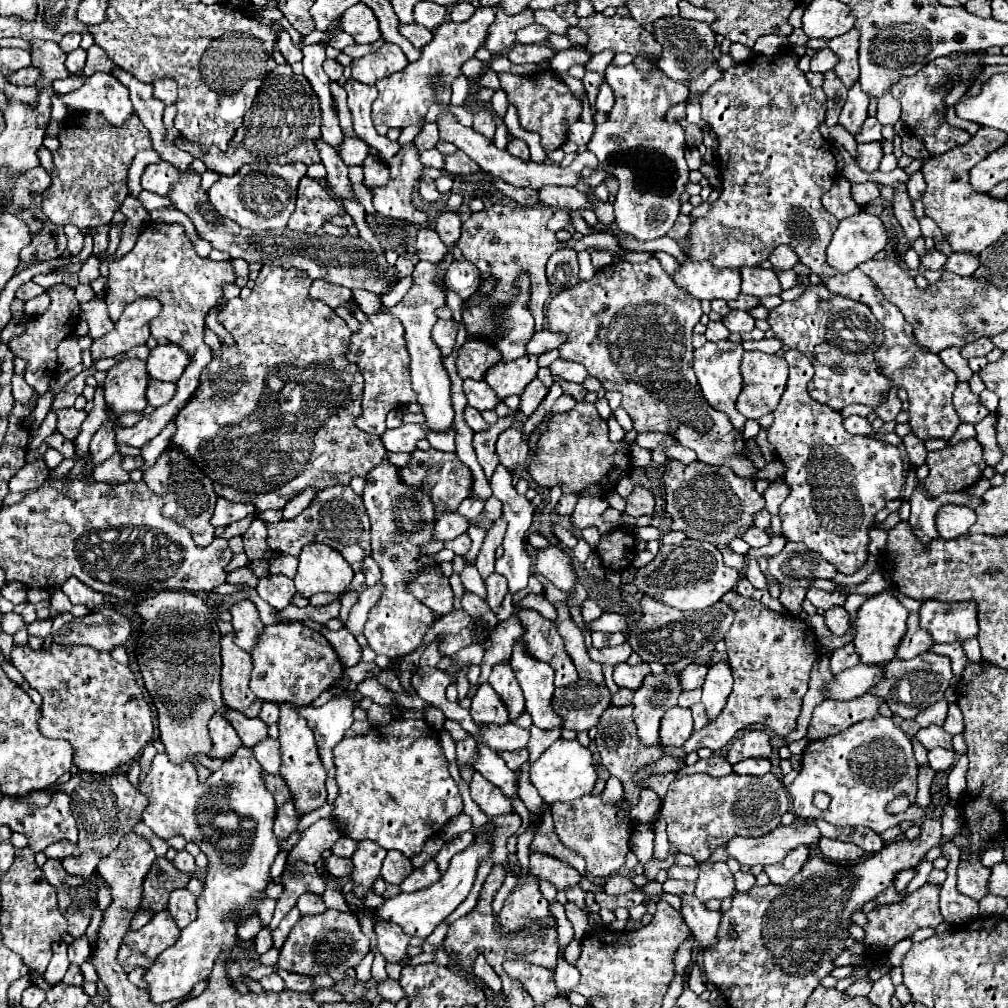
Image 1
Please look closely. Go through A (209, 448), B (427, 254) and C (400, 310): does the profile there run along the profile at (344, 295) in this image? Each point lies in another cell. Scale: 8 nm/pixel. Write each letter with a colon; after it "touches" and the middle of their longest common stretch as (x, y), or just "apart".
A: touches (317, 299)
B: apart
C: apart

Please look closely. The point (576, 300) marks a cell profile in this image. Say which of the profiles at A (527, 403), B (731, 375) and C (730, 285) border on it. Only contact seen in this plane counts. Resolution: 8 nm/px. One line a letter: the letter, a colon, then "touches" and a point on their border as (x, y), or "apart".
A: apart
B: touches (708, 400)
C: touches (684, 290)

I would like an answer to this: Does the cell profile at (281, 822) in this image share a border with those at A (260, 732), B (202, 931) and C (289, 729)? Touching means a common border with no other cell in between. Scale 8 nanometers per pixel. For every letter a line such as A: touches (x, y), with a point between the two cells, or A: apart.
A: apart
B: touches (273, 825)
C: touches (295, 809)

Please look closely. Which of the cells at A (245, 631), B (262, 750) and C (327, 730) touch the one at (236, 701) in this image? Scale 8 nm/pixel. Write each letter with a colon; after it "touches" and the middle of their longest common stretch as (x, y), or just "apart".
A: touches (238, 644)
B: apart
C: apart

